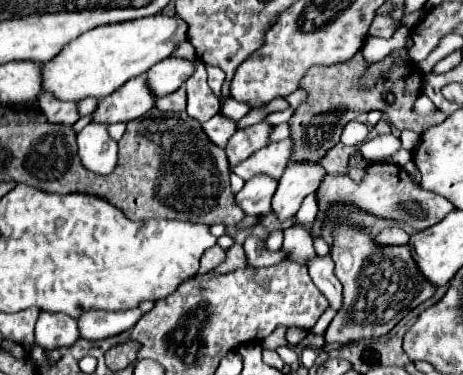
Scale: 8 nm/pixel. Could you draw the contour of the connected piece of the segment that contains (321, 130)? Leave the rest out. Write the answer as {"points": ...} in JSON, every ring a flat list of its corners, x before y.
{"points":[[356,54,352,60,348,60,344,64,312,66,306,72,300,86,306,88,308,100,294,110,294,116,288,122,290,140,292,140,290,162,316,162,318,164,326,156,326,152,338,144,342,128,350,120,366,114,370,110,380,110,380,112,388,114,388,122,392,126,396,126,398,130,410,128,416,132,424,132,426,128,430,128,430,124,438,124,444,120,440,110,436,110,434,114,424,116,424,118,420,118,416,112,412,112,412,104,422,88,422,74,414,64,406,64,402,68,394,68,392,72,386,72,376,82,376,86,370,90,358,90,356,80,366,70,366,66,368,64,362,60,362,56]]}

